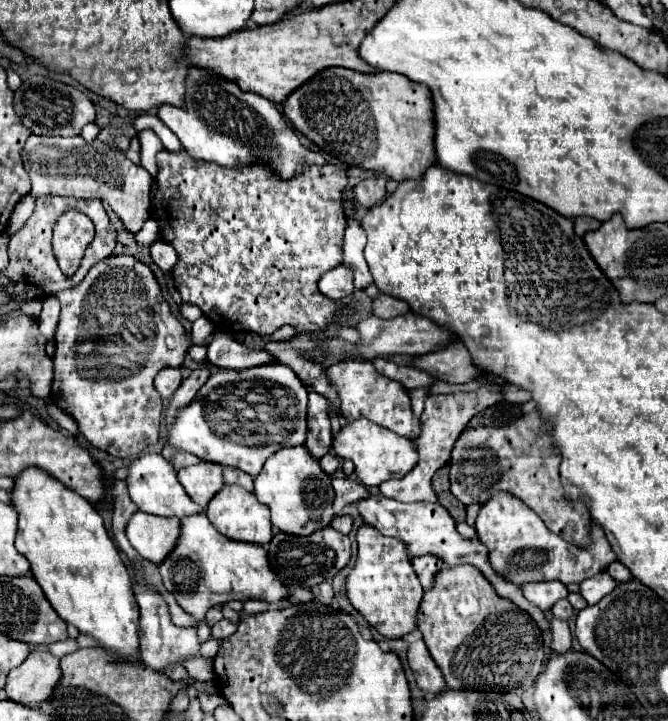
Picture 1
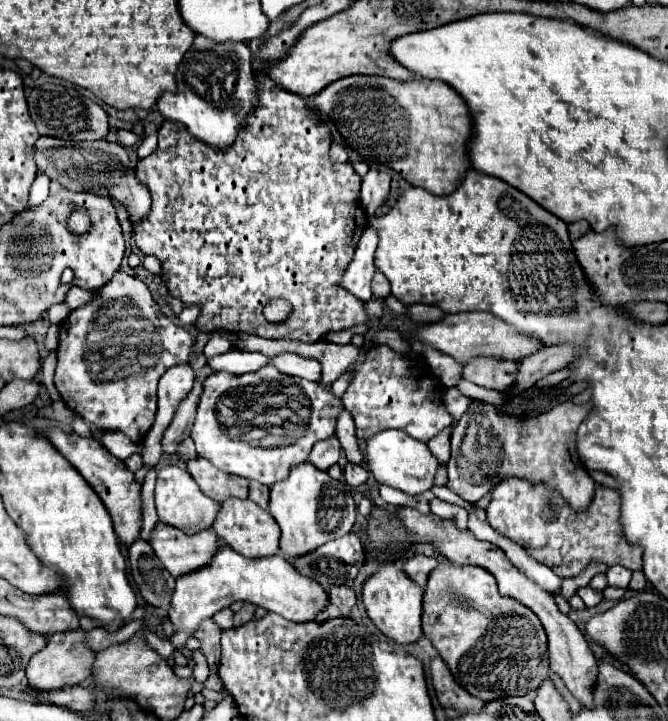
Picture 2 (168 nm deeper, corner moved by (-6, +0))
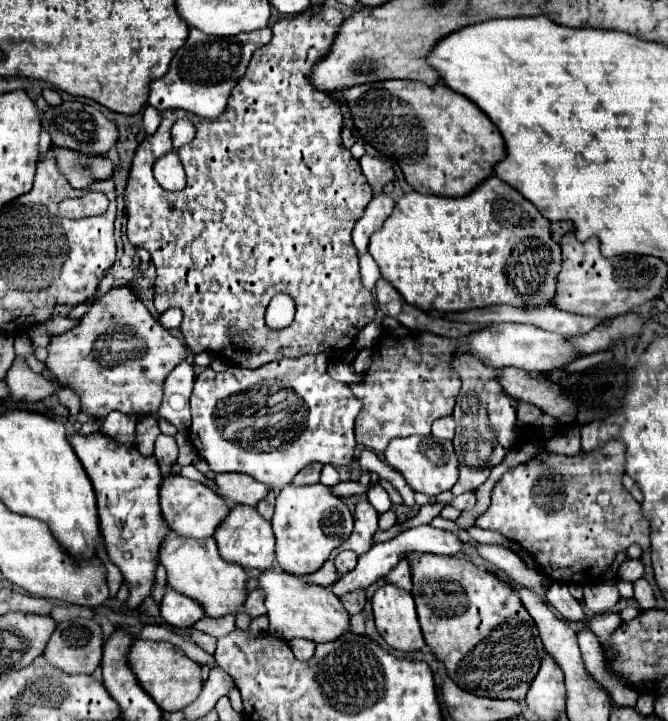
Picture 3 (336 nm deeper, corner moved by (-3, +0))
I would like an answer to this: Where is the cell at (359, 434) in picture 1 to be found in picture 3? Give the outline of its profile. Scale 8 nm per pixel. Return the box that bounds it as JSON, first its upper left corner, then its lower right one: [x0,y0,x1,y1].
[385,436,457,494]

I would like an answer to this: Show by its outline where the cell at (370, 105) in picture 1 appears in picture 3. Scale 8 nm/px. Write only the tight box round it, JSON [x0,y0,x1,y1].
[343,80,503,196]

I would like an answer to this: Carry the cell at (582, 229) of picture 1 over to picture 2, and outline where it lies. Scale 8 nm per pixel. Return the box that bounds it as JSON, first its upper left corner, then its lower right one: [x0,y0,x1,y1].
[568,220,590,240]

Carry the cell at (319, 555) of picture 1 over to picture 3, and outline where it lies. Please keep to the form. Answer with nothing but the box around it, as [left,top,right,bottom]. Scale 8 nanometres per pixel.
[335,550,357,578]

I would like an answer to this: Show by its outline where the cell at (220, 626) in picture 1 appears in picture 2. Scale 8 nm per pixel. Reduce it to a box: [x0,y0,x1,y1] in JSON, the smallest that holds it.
[234,604,256,626]

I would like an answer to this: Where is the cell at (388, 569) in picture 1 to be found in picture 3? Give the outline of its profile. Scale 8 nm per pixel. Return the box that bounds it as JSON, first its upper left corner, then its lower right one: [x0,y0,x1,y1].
[371,582,425,652]

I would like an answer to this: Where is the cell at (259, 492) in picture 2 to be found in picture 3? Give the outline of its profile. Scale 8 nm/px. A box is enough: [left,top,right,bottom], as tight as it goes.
[257,490,275,520]

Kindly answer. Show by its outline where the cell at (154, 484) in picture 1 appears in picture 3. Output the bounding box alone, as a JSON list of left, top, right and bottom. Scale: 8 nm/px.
[159,474,229,538]

